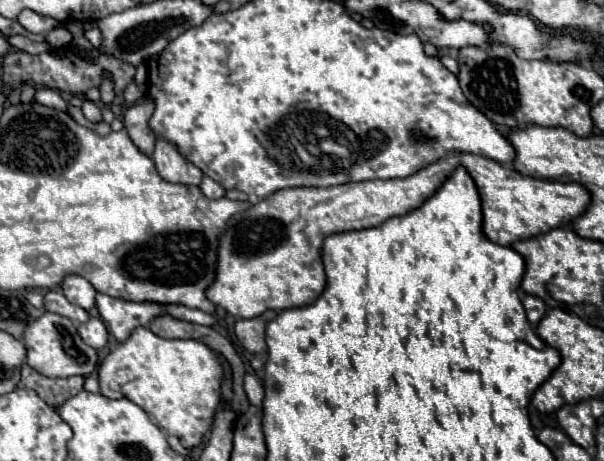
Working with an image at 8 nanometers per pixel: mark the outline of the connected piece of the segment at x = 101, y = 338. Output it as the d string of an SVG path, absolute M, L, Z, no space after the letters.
M92 317L90 321L80 323L78 333L94 349L102 349L108 343L108 327L100 317Z

